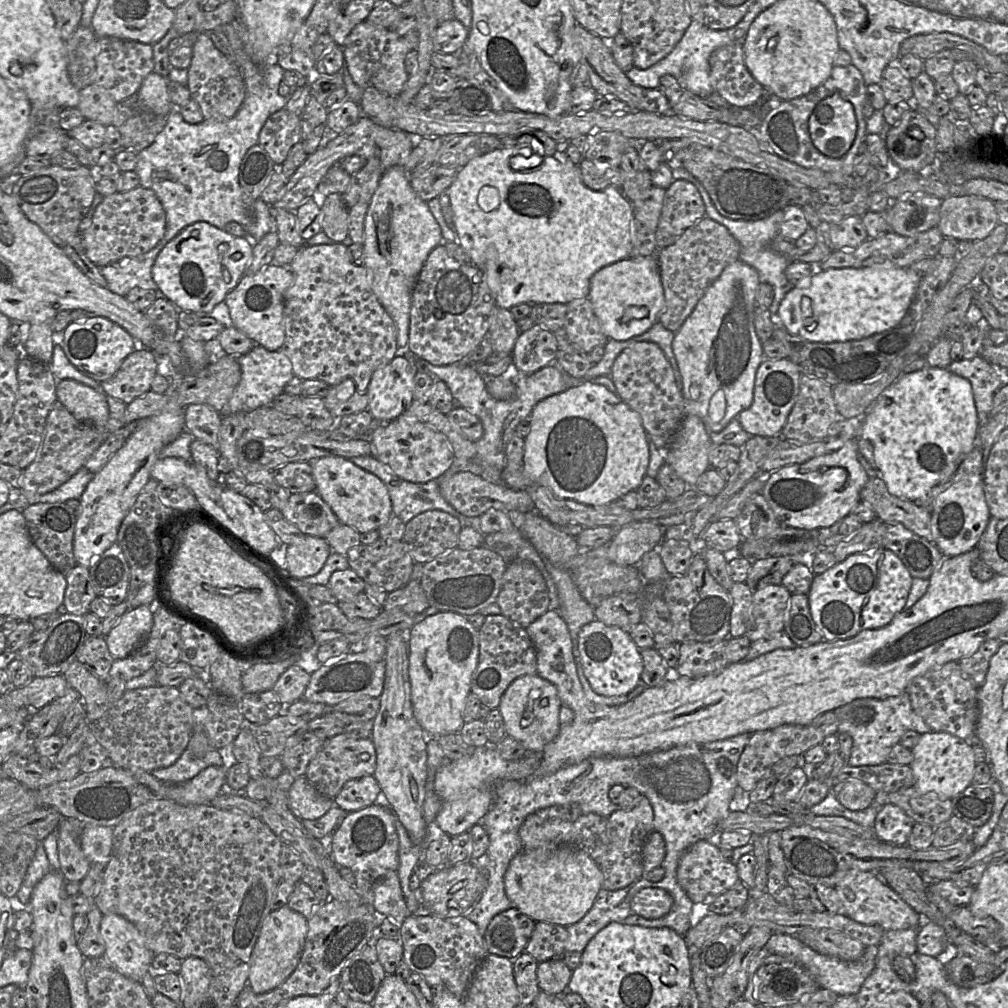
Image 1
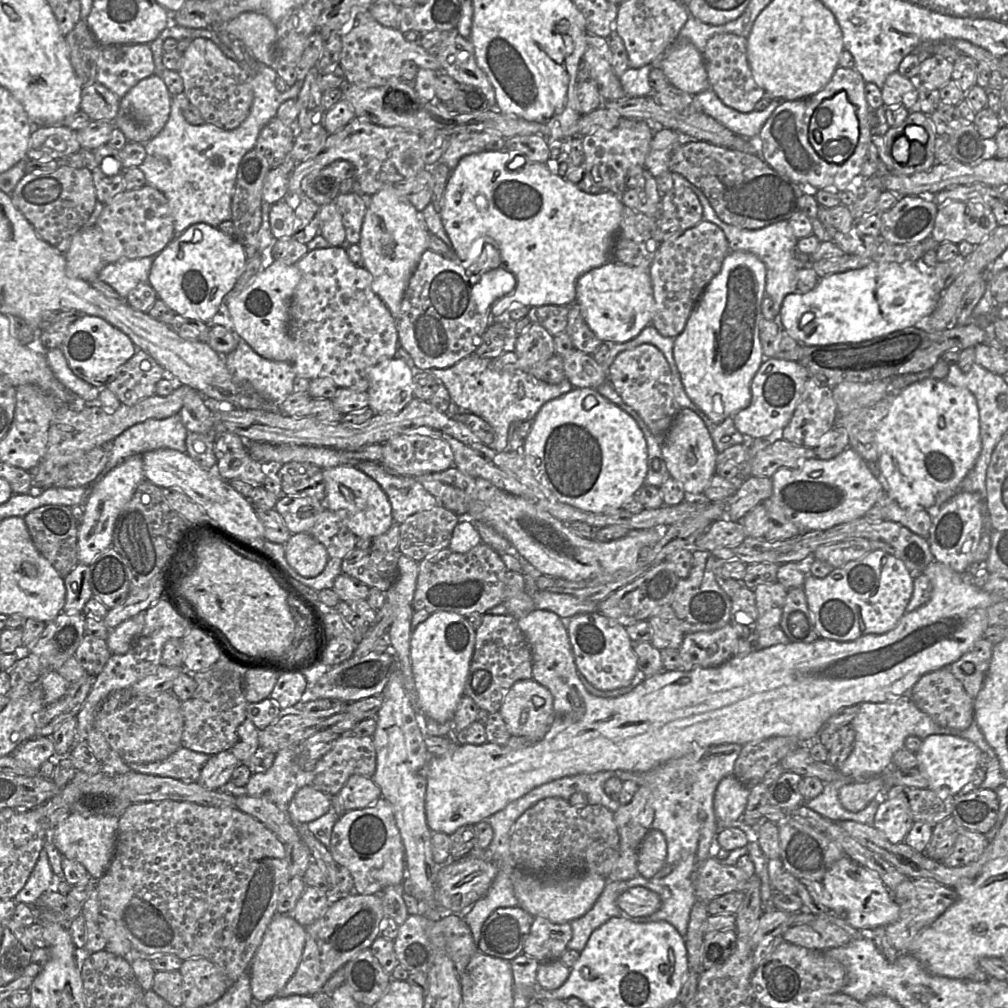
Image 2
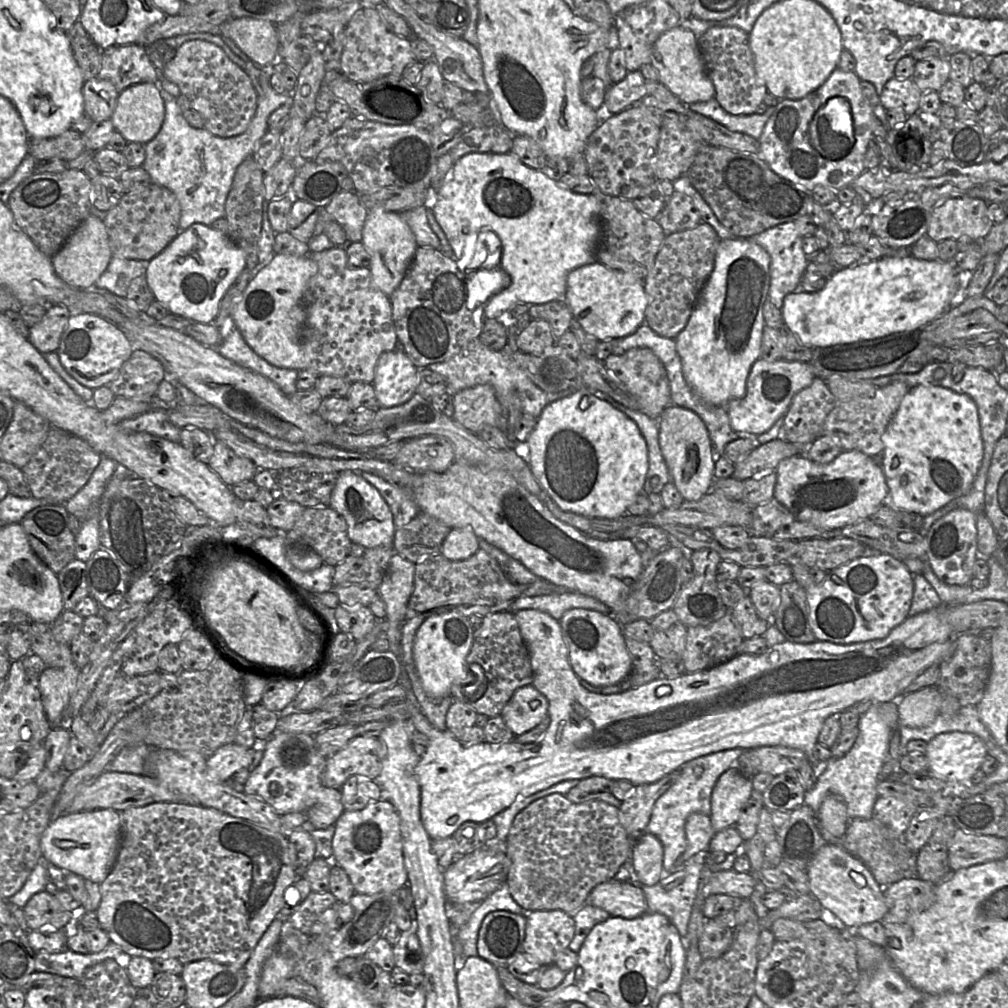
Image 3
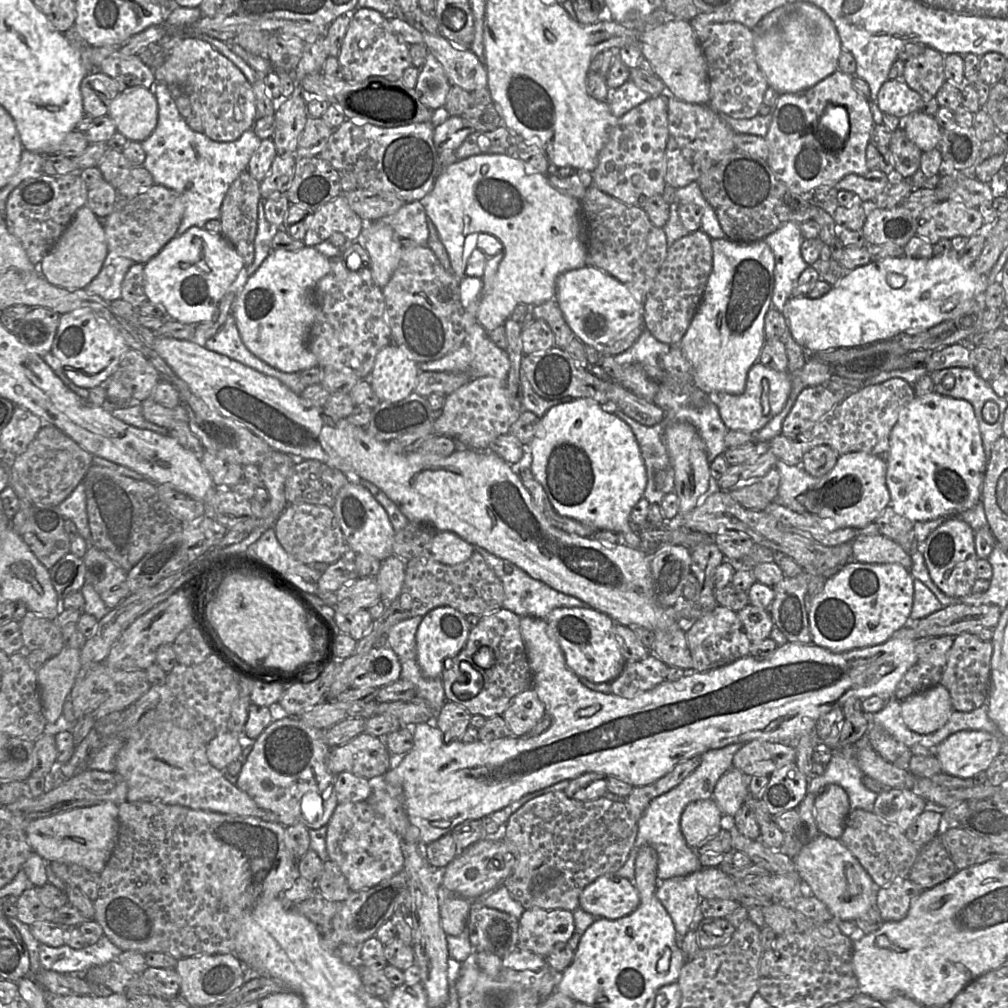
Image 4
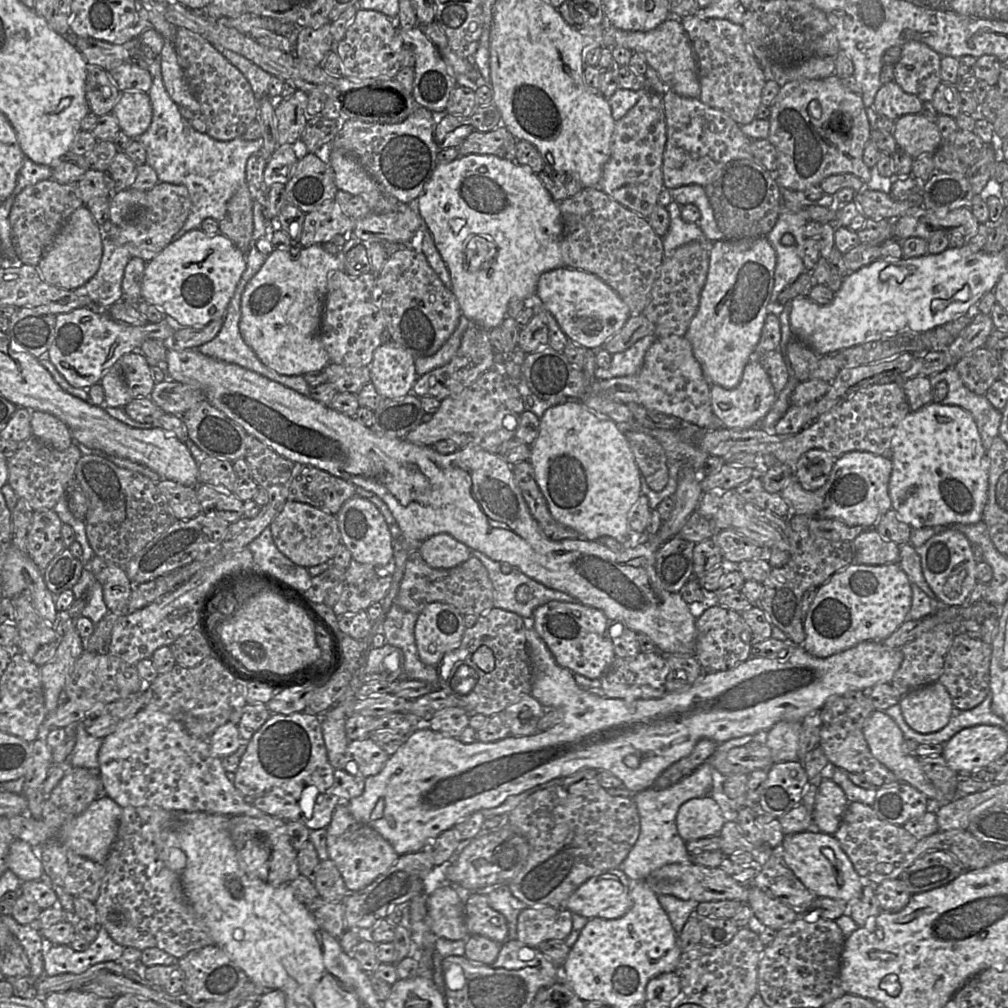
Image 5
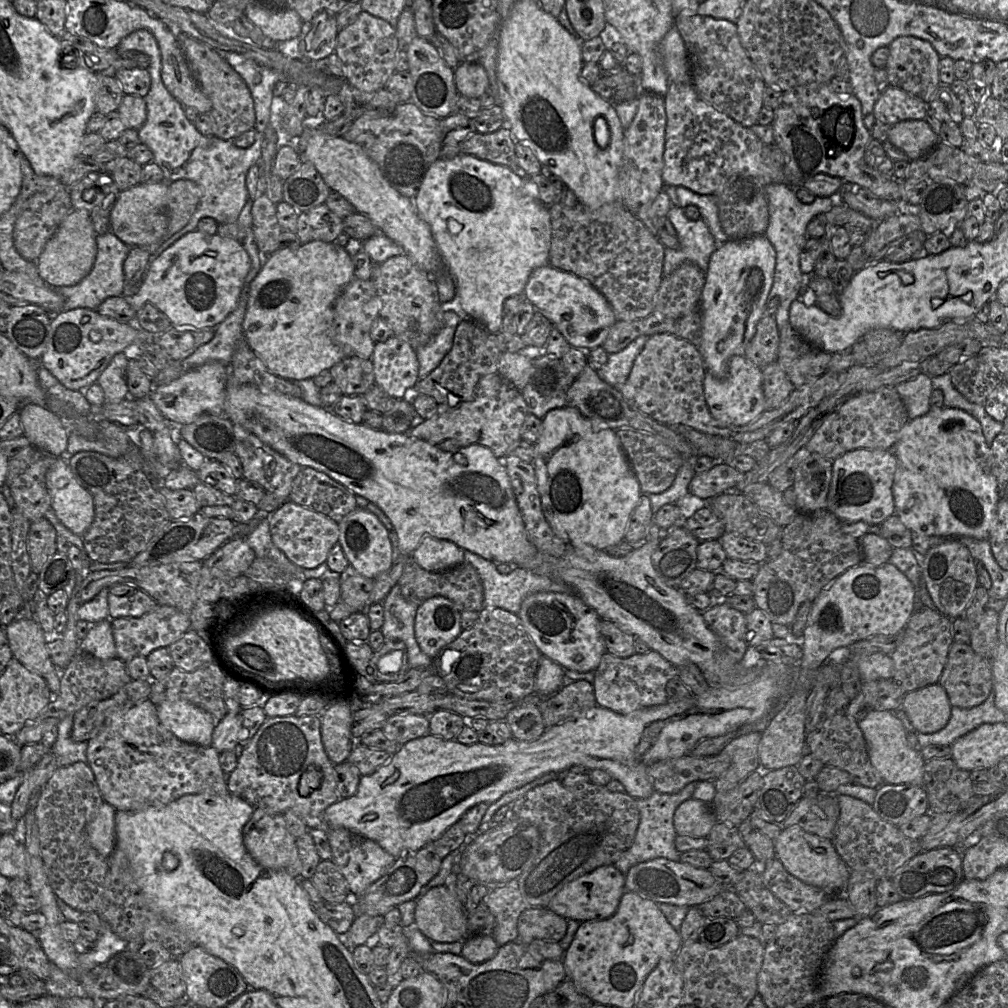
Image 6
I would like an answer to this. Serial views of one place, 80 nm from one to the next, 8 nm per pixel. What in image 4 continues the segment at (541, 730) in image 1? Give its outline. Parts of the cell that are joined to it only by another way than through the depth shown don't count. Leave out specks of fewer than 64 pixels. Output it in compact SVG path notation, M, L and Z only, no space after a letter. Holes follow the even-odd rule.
M531 687L516 695L502 714L511 736L527 735L545 715L545 705Z

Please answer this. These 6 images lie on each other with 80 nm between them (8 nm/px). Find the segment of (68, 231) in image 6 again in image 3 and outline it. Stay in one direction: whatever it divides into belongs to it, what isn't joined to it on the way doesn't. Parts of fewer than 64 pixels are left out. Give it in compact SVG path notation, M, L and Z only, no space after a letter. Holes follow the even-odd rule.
M88 215L70 234L60 250L51 257L55 273L69 286L79 289L93 288L107 268L112 257L108 235L103 221Z

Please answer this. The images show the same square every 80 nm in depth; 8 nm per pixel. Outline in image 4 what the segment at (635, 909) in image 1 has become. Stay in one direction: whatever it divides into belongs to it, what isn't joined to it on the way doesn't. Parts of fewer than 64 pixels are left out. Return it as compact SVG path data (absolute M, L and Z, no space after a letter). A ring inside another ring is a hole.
M616 873L603 874L579 896L579 907L596 918L618 919L633 912L640 897L634 883Z

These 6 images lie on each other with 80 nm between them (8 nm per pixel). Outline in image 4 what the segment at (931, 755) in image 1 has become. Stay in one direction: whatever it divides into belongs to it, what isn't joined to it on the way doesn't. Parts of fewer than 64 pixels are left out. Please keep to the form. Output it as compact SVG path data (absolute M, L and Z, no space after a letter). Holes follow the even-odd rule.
M961 730L937 745L936 757L941 764L941 773L972 778L988 768L1000 748L999 740L989 732Z

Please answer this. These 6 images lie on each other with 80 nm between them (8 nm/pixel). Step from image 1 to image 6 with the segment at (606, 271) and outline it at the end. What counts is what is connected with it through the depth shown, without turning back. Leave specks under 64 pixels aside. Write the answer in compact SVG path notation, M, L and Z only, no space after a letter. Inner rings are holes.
M550 265L538 267L531 273L523 295L536 310L541 311L553 323L571 347L579 348L586 354L592 349L602 346L610 328L617 322L614 310L609 302L588 280Z

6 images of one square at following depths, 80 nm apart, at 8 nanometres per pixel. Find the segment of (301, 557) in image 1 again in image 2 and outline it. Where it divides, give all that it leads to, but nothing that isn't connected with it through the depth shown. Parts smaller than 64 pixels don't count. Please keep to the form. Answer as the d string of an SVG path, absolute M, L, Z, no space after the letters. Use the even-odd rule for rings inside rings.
M310 533L291 535L284 549L289 566L305 578L318 576L330 559L325 546Z

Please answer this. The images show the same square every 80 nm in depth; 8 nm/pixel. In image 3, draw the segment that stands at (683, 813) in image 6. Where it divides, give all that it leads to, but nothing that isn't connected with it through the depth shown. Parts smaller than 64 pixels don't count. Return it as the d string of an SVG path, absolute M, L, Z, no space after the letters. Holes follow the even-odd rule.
M698 812L691 813L685 822L685 834L687 848L676 861L676 866L686 862L698 852L707 851L710 840L715 834L710 816Z

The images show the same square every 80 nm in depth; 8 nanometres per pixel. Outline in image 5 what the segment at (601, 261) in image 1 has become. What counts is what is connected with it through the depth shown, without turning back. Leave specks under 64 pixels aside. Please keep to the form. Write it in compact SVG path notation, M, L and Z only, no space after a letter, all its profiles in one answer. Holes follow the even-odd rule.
M469 154L466 156L459 156L450 163L437 164L430 180L424 188L424 191L417 199L417 205L419 215L430 230L434 239L434 244L450 273L452 281L451 291L457 299L462 315L473 325L476 325L485 331L490 331L494 328L500 327L507 316L507 307L512 299L527 300L536 295L537 282L541 274L553 269L564 267L561 253L563 225L558 203L553 200L550 193L538 178L538 175L528 166L501 159L495 155ZM472 236L481 236L493 242L496 248L496 253L492 255L492 260L485 262L481 269L477 271L469 271L466 268L465 249L469 238Z

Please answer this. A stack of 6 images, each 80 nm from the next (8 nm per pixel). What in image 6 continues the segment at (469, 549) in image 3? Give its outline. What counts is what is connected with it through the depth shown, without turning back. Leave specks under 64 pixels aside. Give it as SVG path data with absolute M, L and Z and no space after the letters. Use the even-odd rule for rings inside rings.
M425 537L411 557L428 572L442 572L463 564L464 551L449 540Z

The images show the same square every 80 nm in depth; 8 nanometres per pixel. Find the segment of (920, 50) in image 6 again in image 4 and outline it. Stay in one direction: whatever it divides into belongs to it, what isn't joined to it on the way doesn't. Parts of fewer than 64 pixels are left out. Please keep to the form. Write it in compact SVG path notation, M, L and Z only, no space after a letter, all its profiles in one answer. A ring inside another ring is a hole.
M924 48L917 56L905 62L903 81L921 95L923 101L936 96L936 93L946 81L944 75L944 55L933 48Z

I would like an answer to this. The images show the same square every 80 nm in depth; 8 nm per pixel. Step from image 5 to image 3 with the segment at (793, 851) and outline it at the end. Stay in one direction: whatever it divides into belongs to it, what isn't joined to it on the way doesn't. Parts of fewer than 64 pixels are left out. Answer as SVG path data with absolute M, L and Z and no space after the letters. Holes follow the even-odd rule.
M826 843L805 869L814 895L823 908L829 909L844 924L845 927L860 927L881 921L888 907L881 887L868 867L849 850L842 846Z

